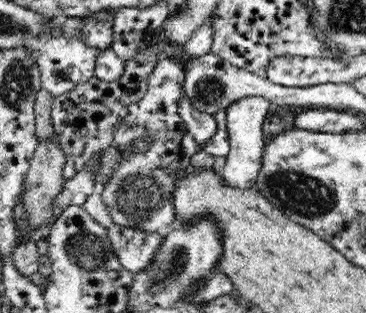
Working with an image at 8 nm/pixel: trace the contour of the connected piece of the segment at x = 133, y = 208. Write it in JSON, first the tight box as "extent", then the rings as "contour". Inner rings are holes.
{"extent":[100,16,212,234],"contour":[[[212,16],[196,29],[178,56],[159,61],[150,73],[144,97],[131,103],[128,113],[115,127],[112,148],[118,159],[100,188],[102,203],[108,206],[110,217],[118,225],[151,234],[163,232],[176,221],[175,186],[180,178],[186,177],[184,171],[190,169],[190,157],[198,149],[180,115],[179,101],[185,95],[188,61],[211,53],[211,23]]]}

